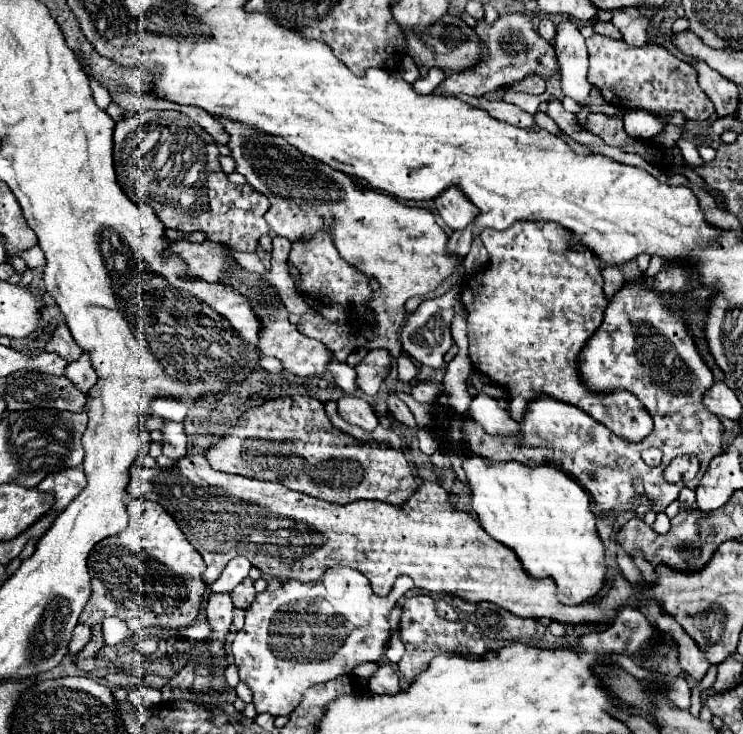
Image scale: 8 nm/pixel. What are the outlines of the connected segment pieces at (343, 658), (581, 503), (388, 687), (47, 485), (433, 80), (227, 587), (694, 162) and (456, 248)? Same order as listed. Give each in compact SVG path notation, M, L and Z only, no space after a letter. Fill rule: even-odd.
M351 567L327 569L321 579L305 585L285 583L281 597L275 597L275 593L271 591L257 593L253 605L245 611L245 627L237 631L231 643L231 653L239 669L239 679L251 687L257 713L271 713L273 717L289 715L301 703L307 687L351 673L357 665L363 665L369 661L381 663L385 657L387 641L391 637L389 605L391 601L385 597L377 597L371 591L369 579L361 571L355 571ZM329 631L349 631L341 647L331 657L329 657Z
M475 453L461 455L461 461L463 461L463 471L467 475L467 485L471 489L471 507L475 511L479 523L495 541L501 541L503 545L511 547L517 553L519 561L523 563L525 571L529 571L529 575L533 575L533 577L553 577L555 583L557 583L557 597L567 605L577 605L577 603L581 603L581 601L585 601L585 599L589 599L589 597L599 593L599 589L603 587L603 581L605 581L605 557L603 557L605 549L603 549L603 543L601 543L601 539L597 535L597 517L591 511L589 497L585 493L579 493L583 489L567 473L563 473L557 467L547 465L547 463L543 463L543 465L525 465L521 461L493 461L493 459L475 455Z
M383 663L375 673L373 677L369 679L369 689L373 689L371 693L377 693L377 695L395 695L401 691L401 685L399 685L399 675L397 671Z
M73 467L73 469L65 469L65 471L57 471L53 475L47 475L37 489L45 491L45 493L53 493L55 495L55 511L63 511L87 485L87 477L85 471L81 467Z
M429 69L429 73L425 77L419 77L415 83L413 83L413 89L421 95L425 95L425 89L427 91L433 91L441 81L445 79L445 73L441 69Z
M237 555L235 559L231 559L227 563L227 567L221 573L221 577L211 585L211 591L217 591L217 593L221 593L221 591L233 591L233 587L237 583L241 583L241 579L245 579L249 575L251 567L253 565L251 565L251 561L247 557Z
M686 142L686 145L681 145L680 149L683 159L687 165L691 165L691 167L699 167L699 165L703 165L705 163L703 159L699 157L699 153L697 153L695 145Z
M471 221L465 229L461 229L461 231L453 231L453 233L451 233L451 237L449 237L449 251L459 253L461 257L465 257L465 255L469 253L471 241L473 241L471 229L473 229L473 221Z

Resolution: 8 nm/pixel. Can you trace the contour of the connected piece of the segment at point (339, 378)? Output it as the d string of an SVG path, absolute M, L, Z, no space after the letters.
M333 359L333 363L329 363L329 371L335 379L335 385L339 389L343 389L347 395L355 395L357 393L357 373L355 369L351 369L347 363L339 363Z

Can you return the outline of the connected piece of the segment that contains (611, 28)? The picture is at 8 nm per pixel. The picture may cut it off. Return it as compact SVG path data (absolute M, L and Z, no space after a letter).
M593 21L593 29L595 29L595 33L601 33L601 35L609 35L609 37L615 37L615 39L619 39L621 37L621 33L619 33L619 29L611 23L611 21Z

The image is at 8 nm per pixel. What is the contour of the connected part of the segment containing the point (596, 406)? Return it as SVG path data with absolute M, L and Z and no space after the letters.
M517 221L505 231L483 229L481 241L489 251L489 267L477 275L467 277L467 285L461 293L461 301L469 313L469 357L477 371L487 375L499 387L505 387L509 395L509 413L515 421L523 421L533 399L547 395L583 409L621 439L641 441L653 431L653 419L637 397L621 389L613 393L593 393L579 375L577 357L585 347L585 341L599 329L603 311L607 307L607 297L603 293L599 261L595 261L591 251L587 251L583 245L575 247L571 237L573 235L557 223Z

